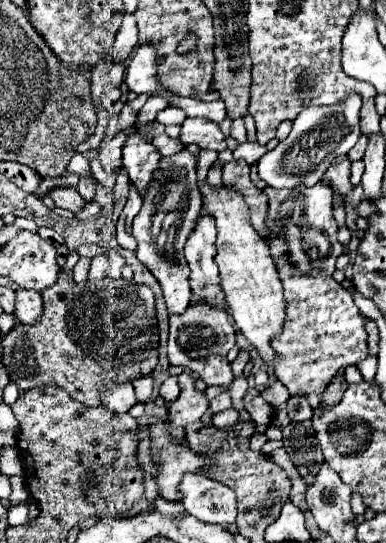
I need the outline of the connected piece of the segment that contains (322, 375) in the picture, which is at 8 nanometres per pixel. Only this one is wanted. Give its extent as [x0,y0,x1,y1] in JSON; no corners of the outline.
[271,242,369,402]

